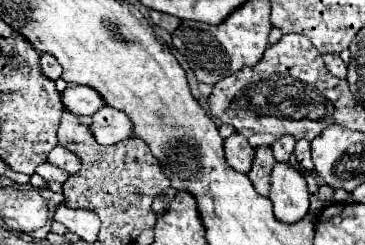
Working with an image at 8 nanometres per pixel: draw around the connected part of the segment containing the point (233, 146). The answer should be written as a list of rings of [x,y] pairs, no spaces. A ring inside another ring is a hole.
[[[232,134],[230,138],[224,140],[224,150],[226,150],[226,162],[238,170],[248,174],[254,162],[254,148],[248,144],[248,140],[240,134]]]

